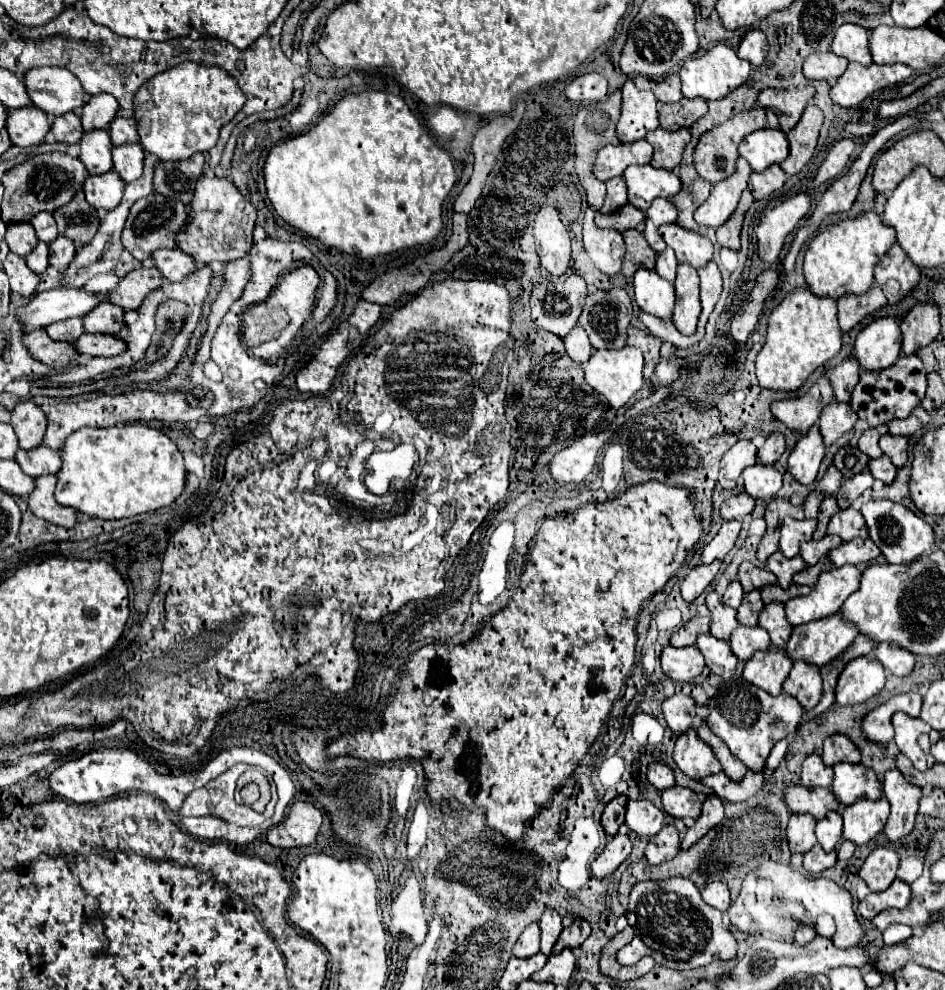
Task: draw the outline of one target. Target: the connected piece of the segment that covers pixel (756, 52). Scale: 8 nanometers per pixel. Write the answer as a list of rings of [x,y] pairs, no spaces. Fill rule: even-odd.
[[[749,30],[737,50],[737,56],[747,60],[751,66],[761,66],[763,58],[767,54],[767,38],[761,30]]]

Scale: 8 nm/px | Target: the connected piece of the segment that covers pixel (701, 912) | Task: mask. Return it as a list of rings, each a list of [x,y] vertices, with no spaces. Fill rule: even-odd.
[[[677,876],[635,884],[629,894],[625,916],[635,928],[635,938],[617,952],[617,962],[621,966],[633,966],[643,956],[651,956],[657,964],[687,970],[693,966],[707,966],[713,958],[731,960],[737,956],[737,940],[723,922],[723,914],[703,902],[699,890],[687,878]]]

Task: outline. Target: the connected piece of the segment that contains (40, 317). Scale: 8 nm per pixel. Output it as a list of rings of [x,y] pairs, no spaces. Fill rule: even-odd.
[[[55,288],[35,294],[25,306],[19,306],[15,314],[23,328],[39,328],[75,316],[81,318],[103,300],[107,300],[107,294],[95,296],[79,288]]]

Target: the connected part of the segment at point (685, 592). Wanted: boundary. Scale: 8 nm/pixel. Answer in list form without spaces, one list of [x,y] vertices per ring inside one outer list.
[[[715,560],[713,564],[705,566],[705,564],[699,564],[695,566],[683,580],[681,584],[681,596],[687,600],[687,602],[693,602],[701,592],[705,592],[705,588],[711,584],[711,580],[717,576],[719,572],[719,566],[721,562]]]

